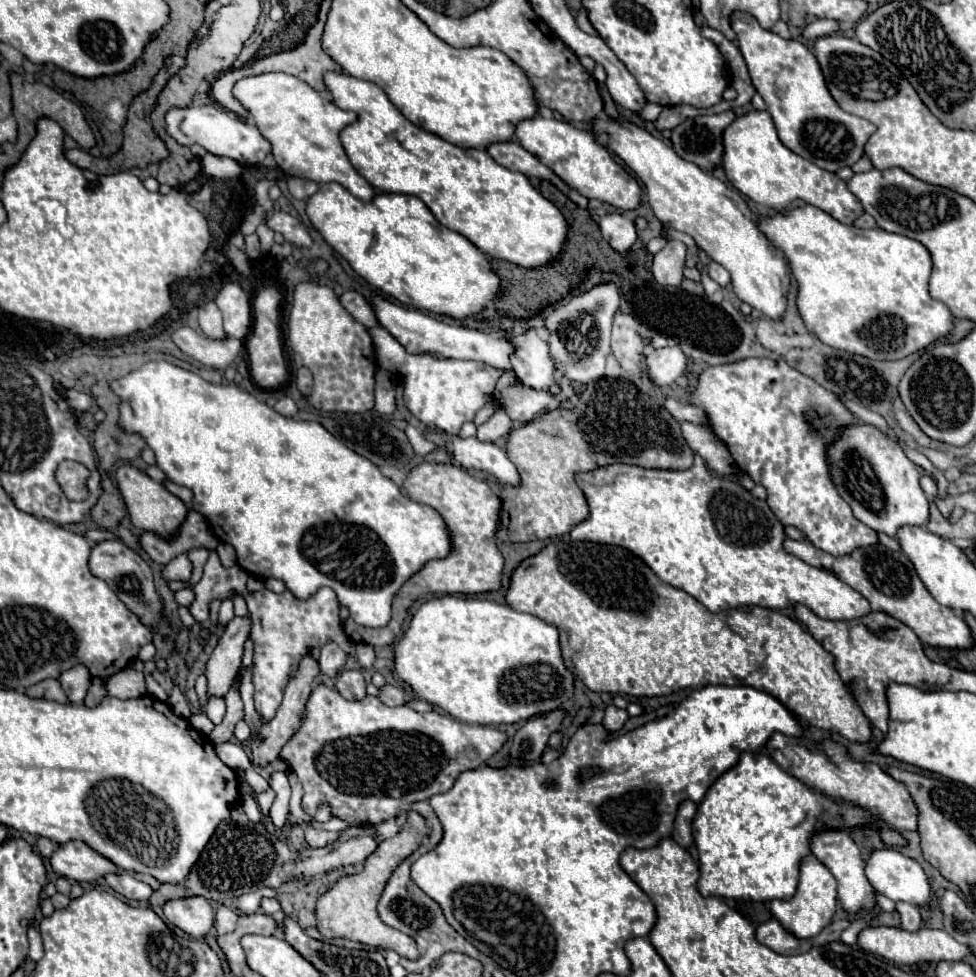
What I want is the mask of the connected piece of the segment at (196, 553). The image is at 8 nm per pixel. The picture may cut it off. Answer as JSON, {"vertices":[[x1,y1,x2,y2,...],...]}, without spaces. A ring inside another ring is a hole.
{"vertices":[[191,549,191,551,187,553,187,557,193,559,193,573,191,573,191,579,187,581,189,587,193,587,193,585,201,579,201,575,203,575,203,565,205,565,205,561,207,561,207,555,209,555,207,549]]}

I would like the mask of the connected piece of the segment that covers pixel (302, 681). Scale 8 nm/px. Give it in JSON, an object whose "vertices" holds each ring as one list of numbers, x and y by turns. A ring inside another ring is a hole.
{"vertices":[[311,655,303,657,301,663,299,663,299,669,295,673,295,677,291,677,289,683,287,683,285,697,283,697,283,703,281,703,277,715,269,723,261,725,261,729,257,733,251,733,251,741,249,741,251,743,251,753,253,753,253,759,251,761,257,767,267,767,273,759,277,759,281,747,289,741,289,737,293,735,293,731,299,727,299,721,301,721,301,715,303,715,303,705,305,705,305,701,307,701,307,697,311,693,311,683,313,683,313,679,317,675,319,675,317,661]]}

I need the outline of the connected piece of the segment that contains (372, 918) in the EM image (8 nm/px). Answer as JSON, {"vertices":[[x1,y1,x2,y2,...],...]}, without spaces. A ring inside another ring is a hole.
{"vertices":[[409,811,407,813,407,821,401,827,401,831,395,837,385,839,385,841,381,841,377,845,377,849,365,859,361,873,351,873,351,875,339,877,335,881,335,885,317,899,315,915,317,915,317,929,319,929,319,933,325,939,345,937,345,939,359,941,359,943,369,945,369,947,393,949,393,951,397,951,405,959,419,959,419,951,415,947,415,941,409,935,405,935,405,933,385,925,379,919,375,905,377,905,377,899,381,897,381,891,383,891,389,875,395,871,397,863,401,863,405,857,409,857,419,847,423,835,427,835,425,819,419,813]]}

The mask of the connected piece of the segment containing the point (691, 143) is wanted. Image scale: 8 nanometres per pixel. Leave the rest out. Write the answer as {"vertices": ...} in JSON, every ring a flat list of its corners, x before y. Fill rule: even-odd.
{"vertices":[[733,111,719,115,699,115,677,125,671,135,673,149,685,161,697,163,701,169,713,169,721,165,723,129,735,119]]}

